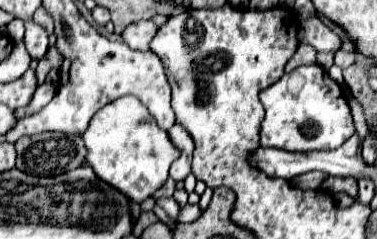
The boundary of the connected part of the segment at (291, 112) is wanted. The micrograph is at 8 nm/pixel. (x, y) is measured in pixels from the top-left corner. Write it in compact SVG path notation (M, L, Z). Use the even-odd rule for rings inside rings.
M306 65L286 73L278 83L260 93L260 101L266 109L260 131L262 147L278 147L286 151L336 149L354 135L348 99L340 85L332 81L320 65Z

